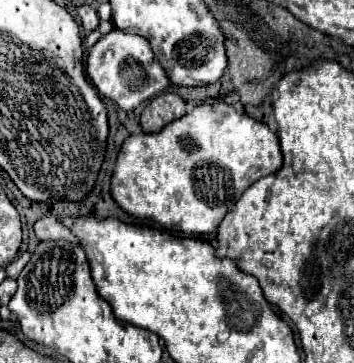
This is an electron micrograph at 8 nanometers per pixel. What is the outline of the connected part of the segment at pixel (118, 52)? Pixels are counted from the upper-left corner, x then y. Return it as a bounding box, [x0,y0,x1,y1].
[86,29,170,111]

